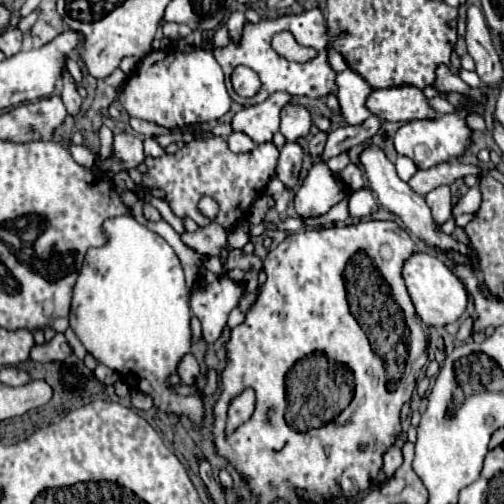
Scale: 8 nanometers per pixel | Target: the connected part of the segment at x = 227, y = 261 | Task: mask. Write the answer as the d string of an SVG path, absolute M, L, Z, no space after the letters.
M228 250L228 256L222 260L224 264L224 276L228 276L234 282L242 282L244 274L250 270L260 270L263 261L256 254L246 254L244 250Z

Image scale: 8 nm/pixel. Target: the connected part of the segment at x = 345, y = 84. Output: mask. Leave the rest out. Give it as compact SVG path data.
M350 68L336 74L336 86L338 86L336 96L338 96L338 102L340 102L346 122L362 124L370 116L364 102L366 102L368 94L372 92L372 86Z

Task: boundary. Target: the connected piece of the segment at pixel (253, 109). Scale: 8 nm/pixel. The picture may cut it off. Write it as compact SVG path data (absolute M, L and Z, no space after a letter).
M276 92L266 102L242 108L232 118L233 131L245 133L256 144L271 142L274 132L279 131L280 112L290 102L289 94Z

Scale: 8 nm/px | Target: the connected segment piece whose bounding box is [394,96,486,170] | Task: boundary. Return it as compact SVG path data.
M486 96L482 98L482 102L476 102L474 98L466 98L466 104L458 106L452 114L440 114L440 118L432 118L432 120L426 118L426 120L406 122L398 128L398 132L394 136L394 146L396 146L398 154L404 154L404 156L412 158L420 170L426 170L426 168L432 168L440 162L448 162L452 158L458 158L472 144L472 130L468 128L466 118L470 114L482 116L484 106L486 106Z

